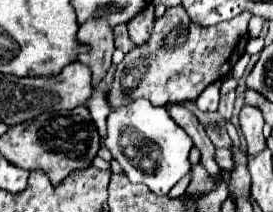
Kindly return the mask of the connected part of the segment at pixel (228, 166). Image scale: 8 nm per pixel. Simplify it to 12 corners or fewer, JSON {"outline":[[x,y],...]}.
{"outline":[[227,148],[217,150],[217,164],[225,170],[235,168],[235,158]]}

